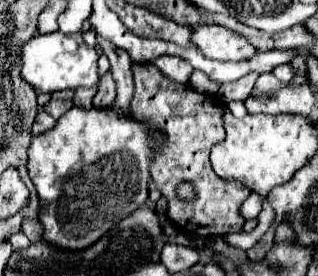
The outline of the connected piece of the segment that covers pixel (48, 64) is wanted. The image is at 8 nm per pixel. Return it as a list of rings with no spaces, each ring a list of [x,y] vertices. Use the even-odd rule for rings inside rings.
[[[88,18],[84,21],[82,32],[76,34],[36,34],[30,42],[24,44],[22,50],[22,78],[36,90],[36,92],[56,92],[56,90],[76,90],[80,86],[96,86],[98,84],[98,54],[90,48],[84,40],[82,33],[91,29]]]

